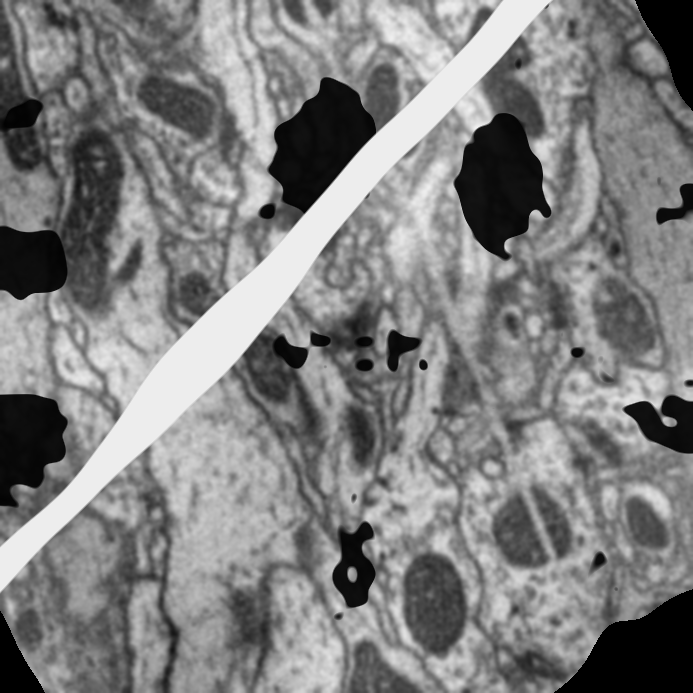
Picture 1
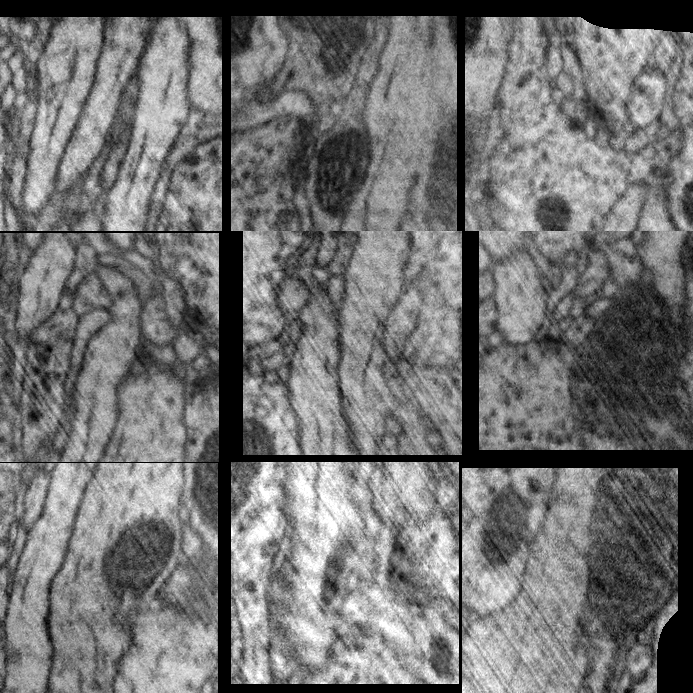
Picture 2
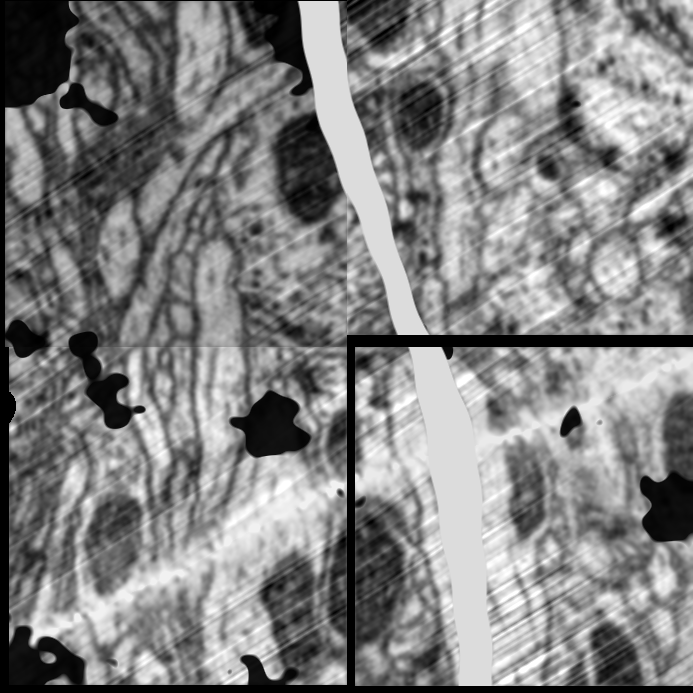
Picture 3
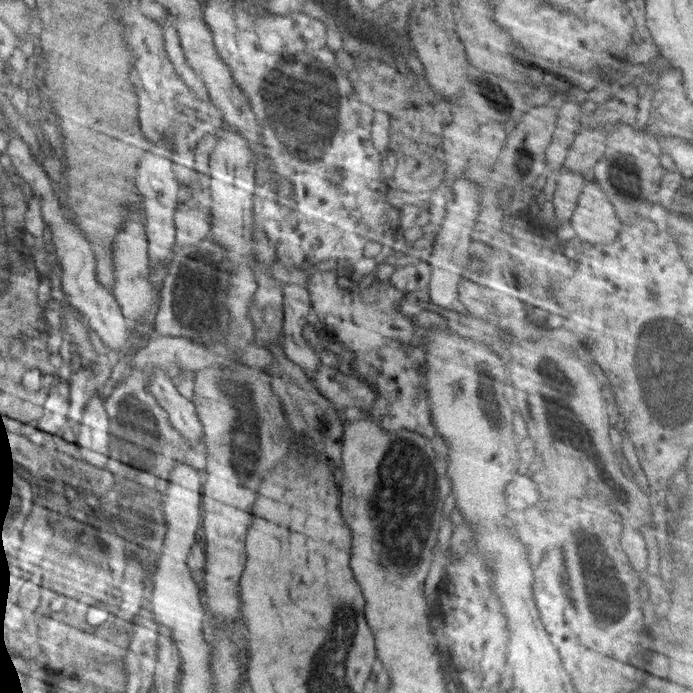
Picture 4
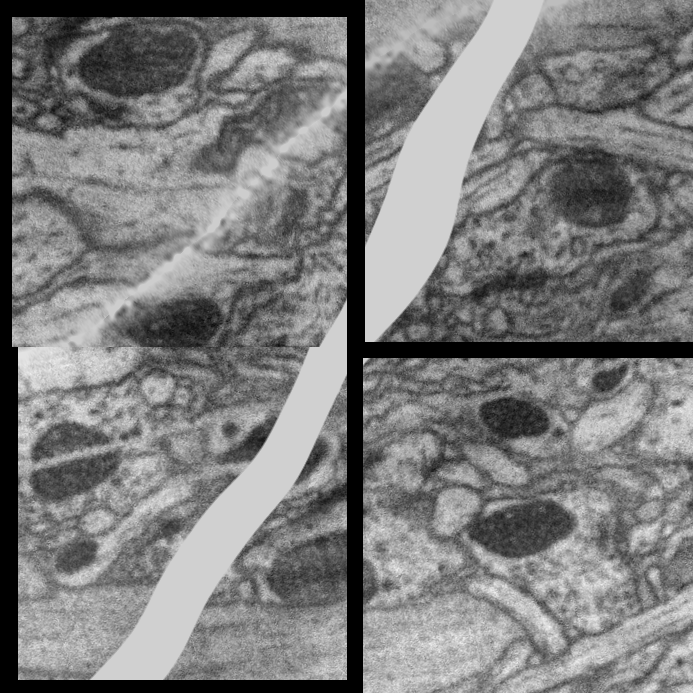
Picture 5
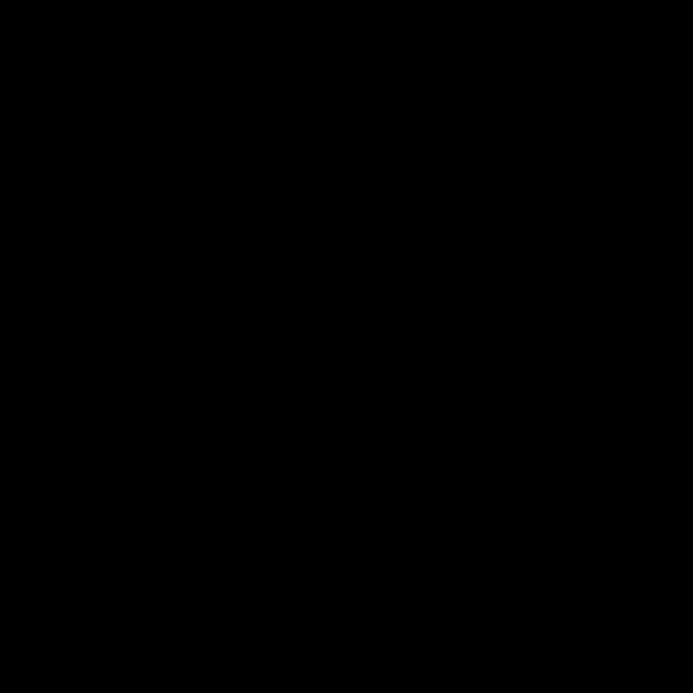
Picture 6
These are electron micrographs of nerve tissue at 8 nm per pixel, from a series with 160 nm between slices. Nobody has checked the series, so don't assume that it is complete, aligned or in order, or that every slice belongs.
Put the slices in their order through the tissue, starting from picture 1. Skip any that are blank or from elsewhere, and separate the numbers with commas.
1, 5, 4, 3, 2

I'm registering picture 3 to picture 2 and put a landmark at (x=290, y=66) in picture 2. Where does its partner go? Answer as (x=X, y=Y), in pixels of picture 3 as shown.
(x=356, y=25)

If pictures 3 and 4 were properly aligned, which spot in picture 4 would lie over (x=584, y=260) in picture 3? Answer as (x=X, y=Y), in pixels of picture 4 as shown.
(x=553, y=195)

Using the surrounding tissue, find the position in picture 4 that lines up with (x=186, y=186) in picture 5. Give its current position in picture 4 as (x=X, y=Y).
(x=260, y=431)

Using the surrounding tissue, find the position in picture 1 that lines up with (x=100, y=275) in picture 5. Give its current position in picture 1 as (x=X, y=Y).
(x=302, y=510)

